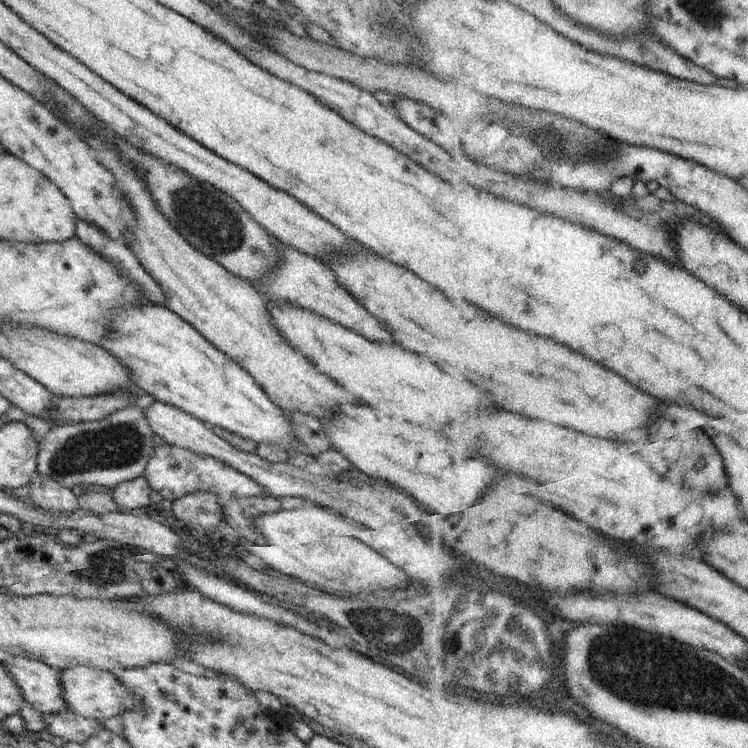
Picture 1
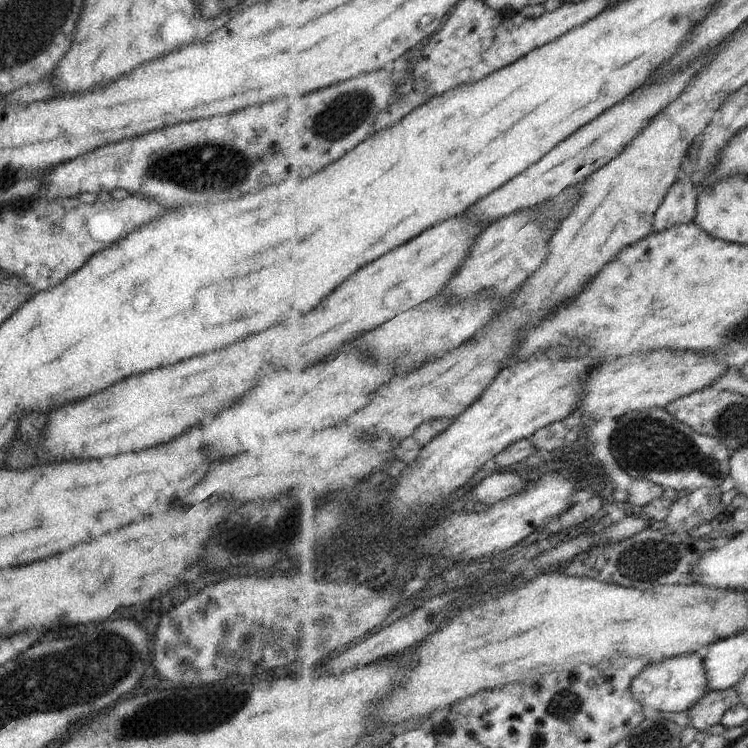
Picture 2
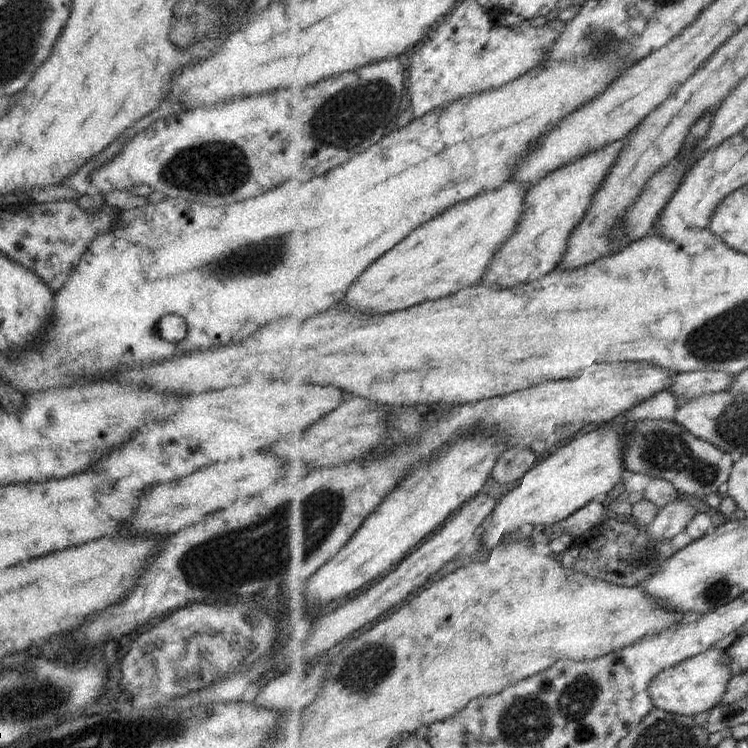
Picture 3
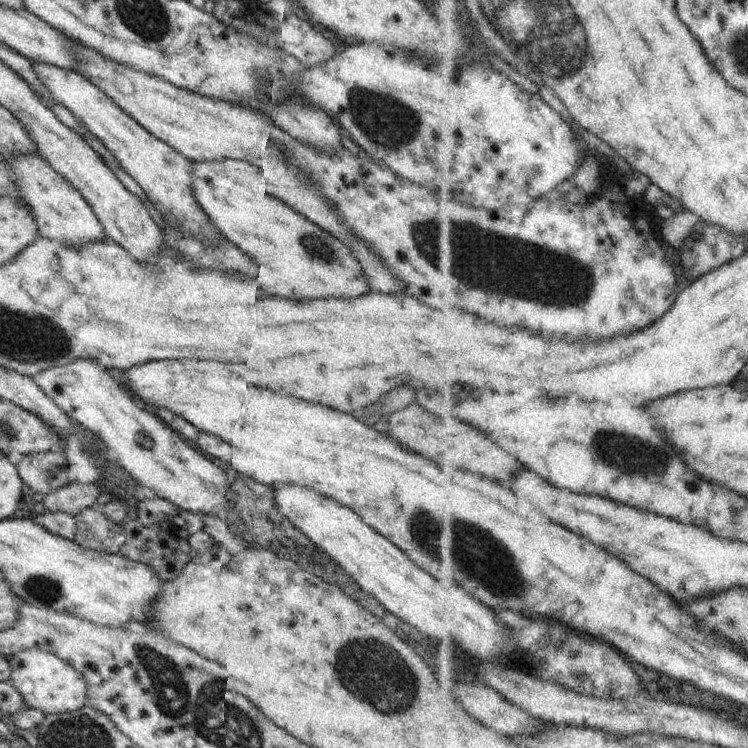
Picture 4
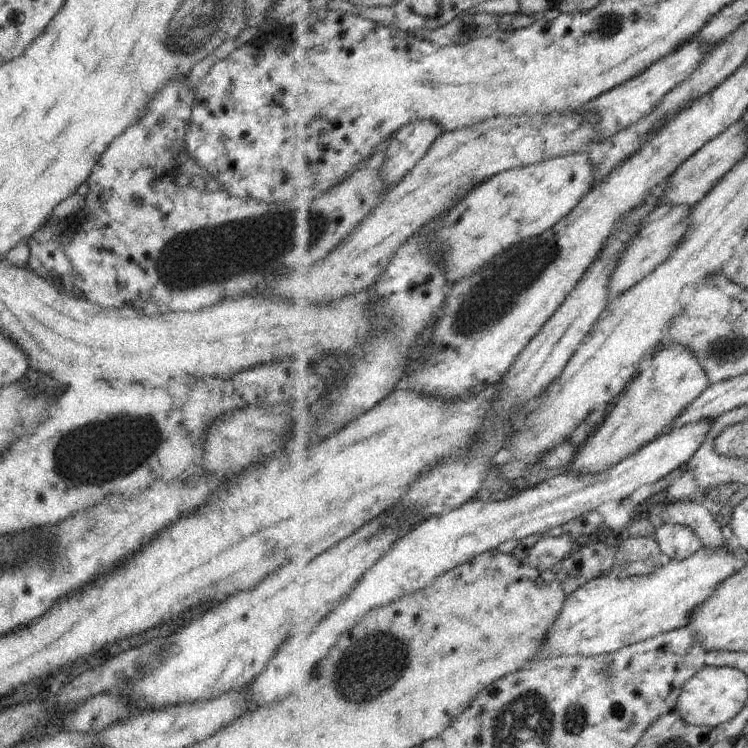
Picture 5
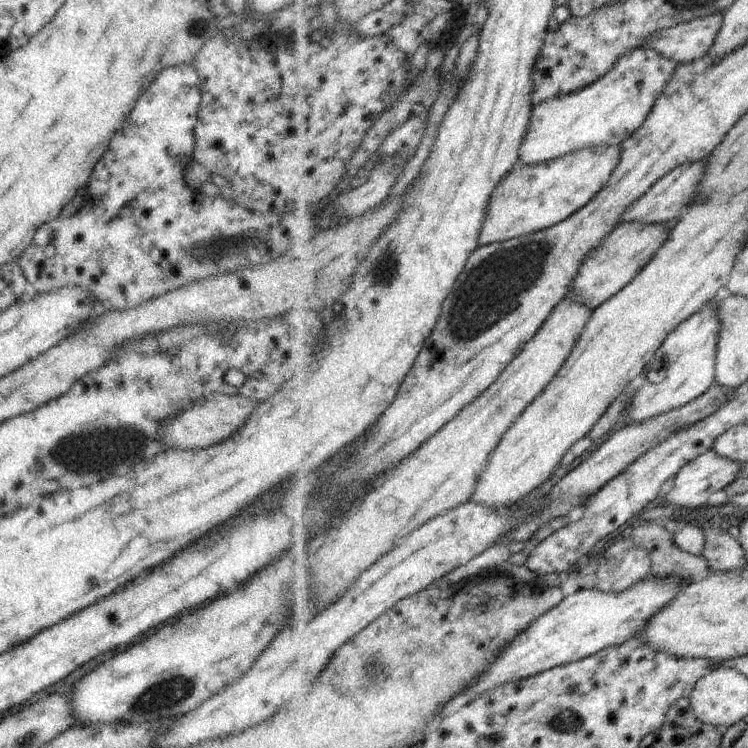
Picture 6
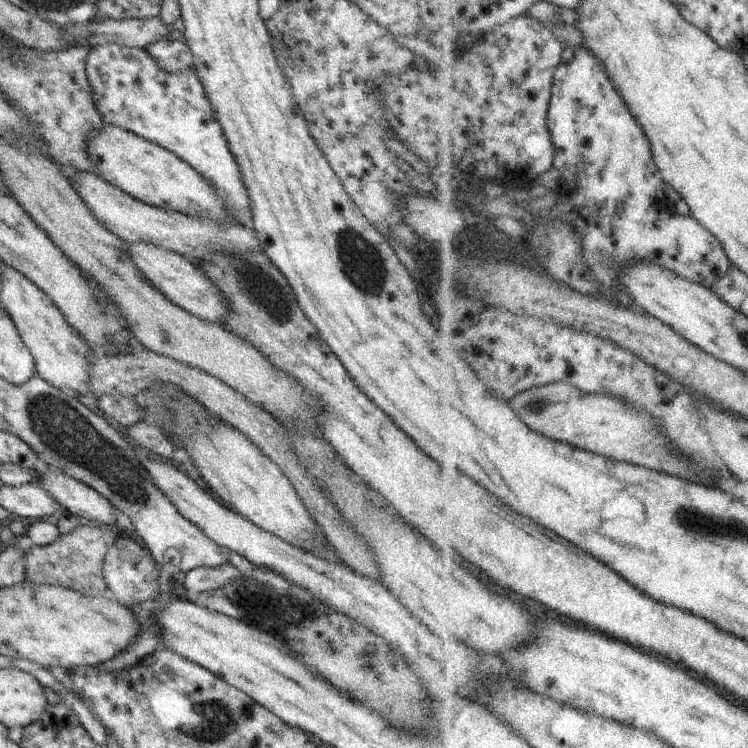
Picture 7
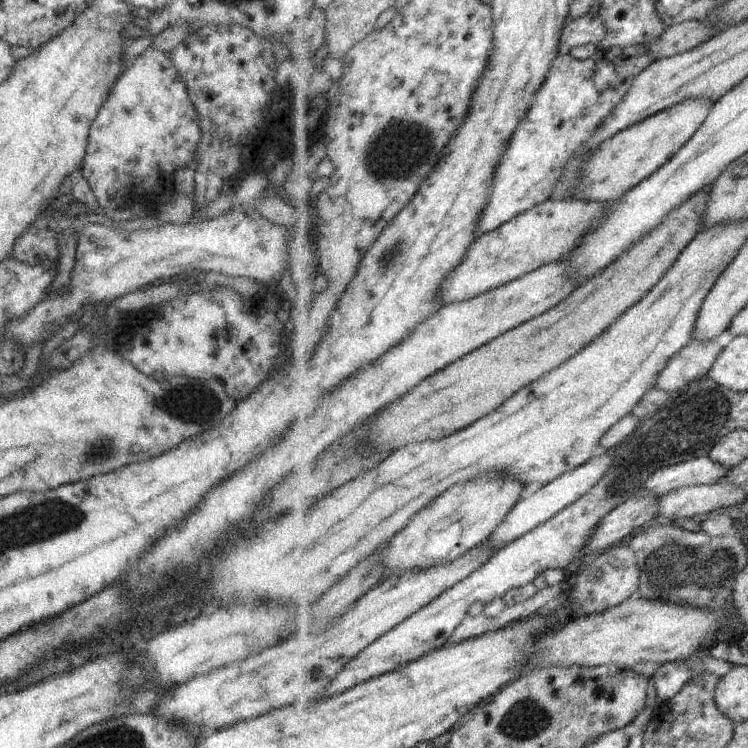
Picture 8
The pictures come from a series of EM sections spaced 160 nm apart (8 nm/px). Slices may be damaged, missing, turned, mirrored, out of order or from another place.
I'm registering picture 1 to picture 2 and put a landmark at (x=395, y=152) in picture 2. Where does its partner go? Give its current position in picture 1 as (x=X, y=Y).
(x=357, y=143)

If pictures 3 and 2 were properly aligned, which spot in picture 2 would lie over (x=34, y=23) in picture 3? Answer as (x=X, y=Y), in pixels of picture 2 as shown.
(x=33, y=22)

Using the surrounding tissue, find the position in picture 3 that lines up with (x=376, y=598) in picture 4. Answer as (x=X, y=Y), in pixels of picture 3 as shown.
(x=365, y=594)

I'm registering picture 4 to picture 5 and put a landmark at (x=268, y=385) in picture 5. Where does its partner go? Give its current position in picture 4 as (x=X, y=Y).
(x=478, y=396)

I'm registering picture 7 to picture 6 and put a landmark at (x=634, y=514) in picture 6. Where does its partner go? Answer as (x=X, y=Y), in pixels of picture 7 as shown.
(x=113, y=514)

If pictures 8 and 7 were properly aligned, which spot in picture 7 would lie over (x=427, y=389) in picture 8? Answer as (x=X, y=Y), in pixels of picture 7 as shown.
(x=320, y=389)

